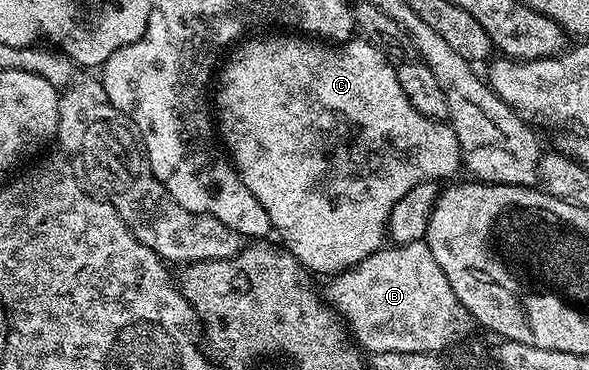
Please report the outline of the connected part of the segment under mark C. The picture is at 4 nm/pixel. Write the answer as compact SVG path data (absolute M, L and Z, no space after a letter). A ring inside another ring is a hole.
M272 32L261 33L264 34L261 38L245 37L231 51L231 54L233 53L232 59L228 63L226 63L227 61L223 63L223 66L225 65L224 71L222 71L223 66L219 71L220 87L216 90L216 114L220 117L218 134L235 165L236 173L240 175L246 188L250 188L250 192L256 197L258 204L262 204L262 208L266 208L272 221L273 231L277 235L280 233L281 239L279 238L279 241L283 243L288 253L295 256L303 264L304 269L309 272L317 270L320 274L335 276L341 270L357 266L359 262L366 260L385 245L390 212L394 208L394 204L398 204L398 200L402 200L406 189L404 174L408 174L407 181L409 183L415 184L436 182L441 180L440 178L452 180L457 177L456 173L461 173L462 159L458 136L454 136L454 128L447 121L427 118L422 116L422 112L414 109L410 100L406 100L406 92L402 92L402 84L398 84L396 66L393 63L388 63L389 55L385 51L379 50L374 44L364 41L363 38L356 36L347 42L329 44L324 40L297 36L292 32L268 33Z

